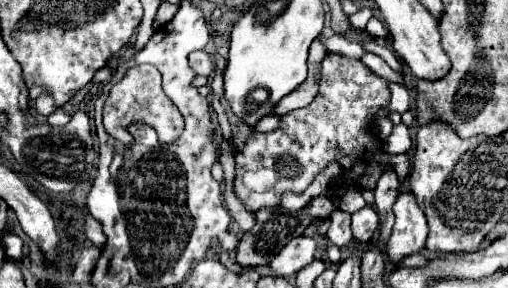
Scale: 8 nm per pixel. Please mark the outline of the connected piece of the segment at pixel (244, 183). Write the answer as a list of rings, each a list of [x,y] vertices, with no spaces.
[[[329,52],[321,62],[317,98],[309,106],[283,116],[283,126],[279,126],[275,132],[251,134],[247,138],[247,146],[237,152],[237,170],[233,182],[235,195],[251,214],[261,208],[275,208],[281,204],[285,190],[297,190],[297,194],[303,194],[313,178],[333,158],[339,158],[343,166],[343,174],[335,180],[339,190],[345,190],[345,186],[351,184],[351,168],[353,180],[363,188],[375,188],[379,174],[387,168],[387,164],[393,164],[399,178],[405,180],[409,174],[407,154],[391,156],[381,152],[381,144],[369,122],[369,116],[381,106],[387,106],[389,100],[391,94],[385,78],[377,76],[361,60],[351,60],[347,56]]]

